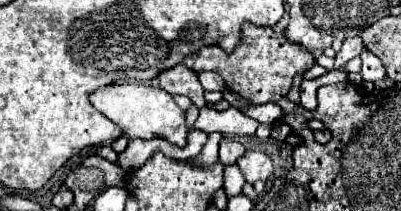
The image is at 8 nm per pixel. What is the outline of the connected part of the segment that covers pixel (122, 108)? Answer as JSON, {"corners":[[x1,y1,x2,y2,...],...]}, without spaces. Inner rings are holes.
{"corners":[[126,82,126,84,110,84,100,88,98,92,90,94,90,104,102,112,106,118,116,122,116,126,122,130,124,136,128,138,166,138,170,144,184,146,188,138,188,128,186,128,186,116,184,110,178,108,174,98,164,92,162,88,152,88,146,84,138,82]]}

